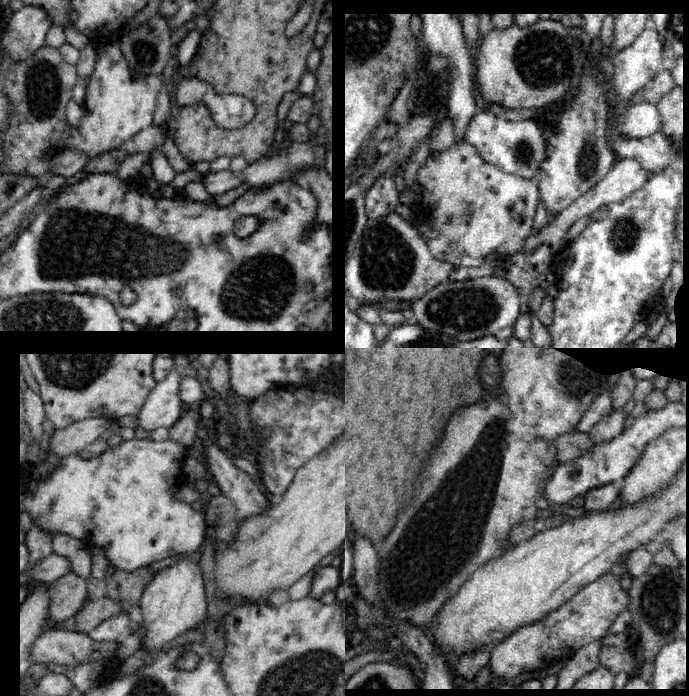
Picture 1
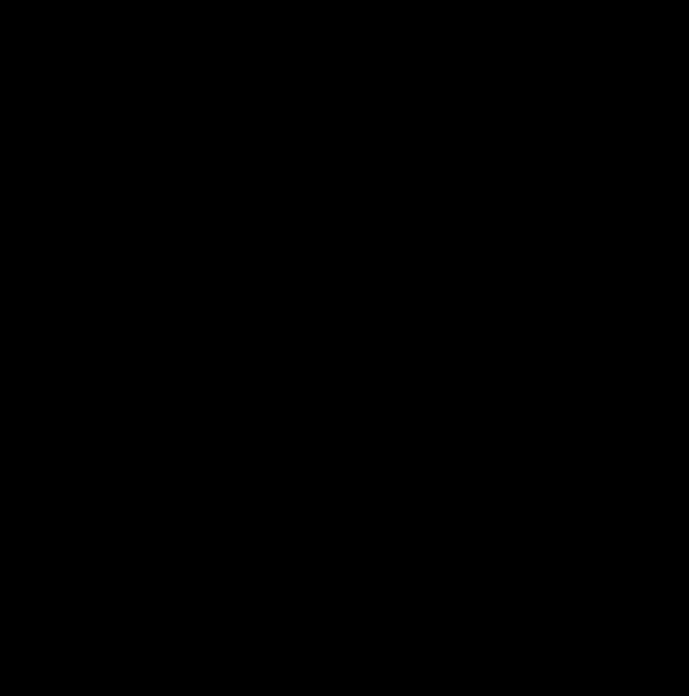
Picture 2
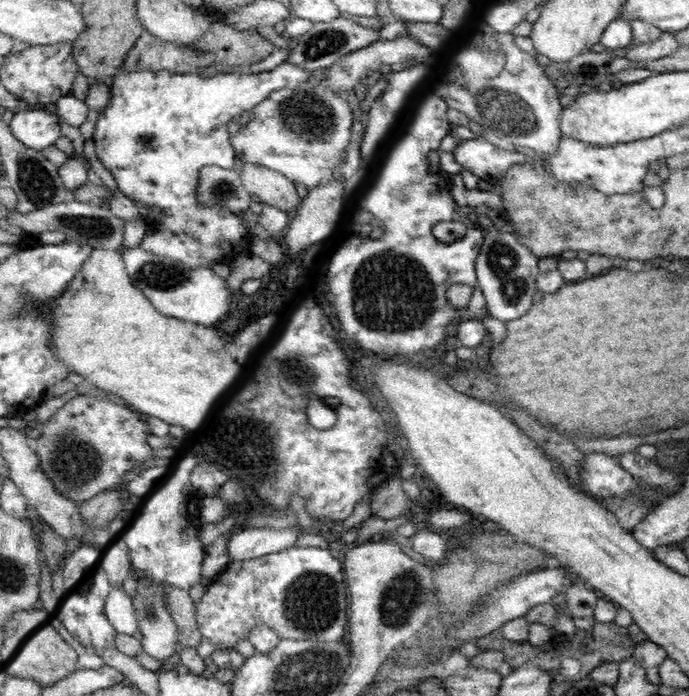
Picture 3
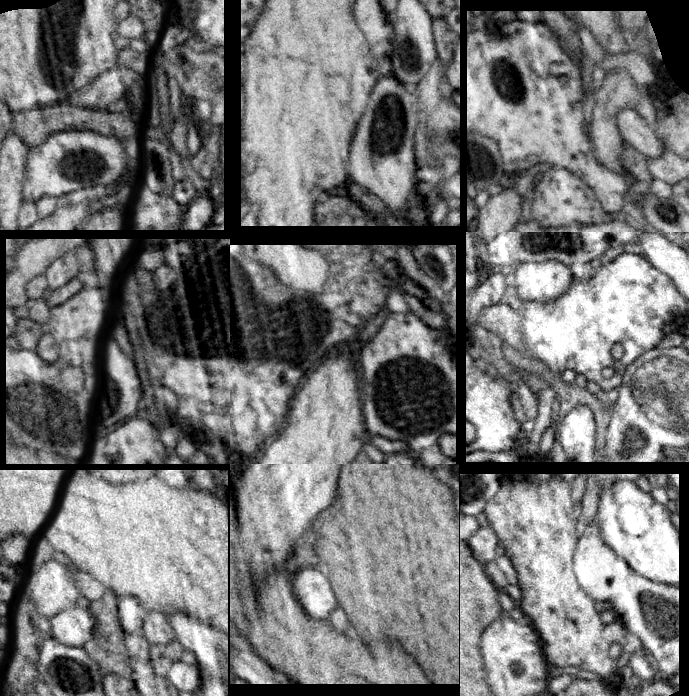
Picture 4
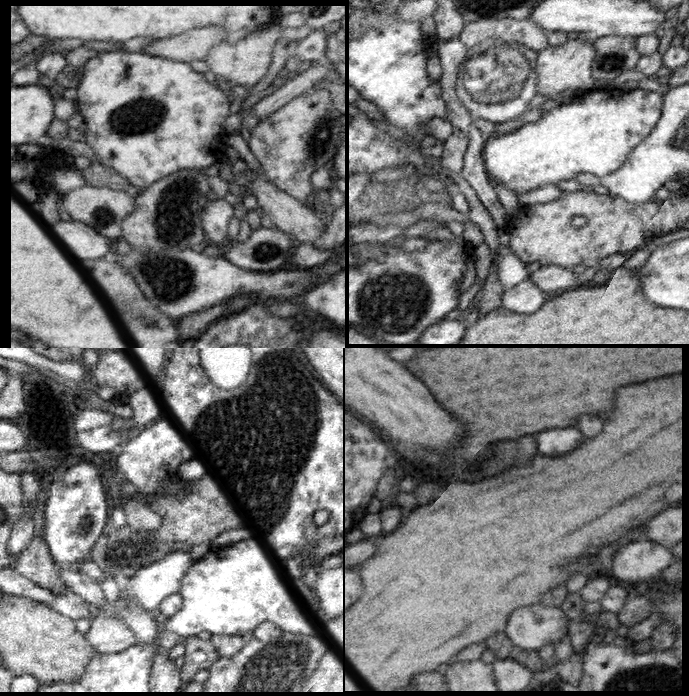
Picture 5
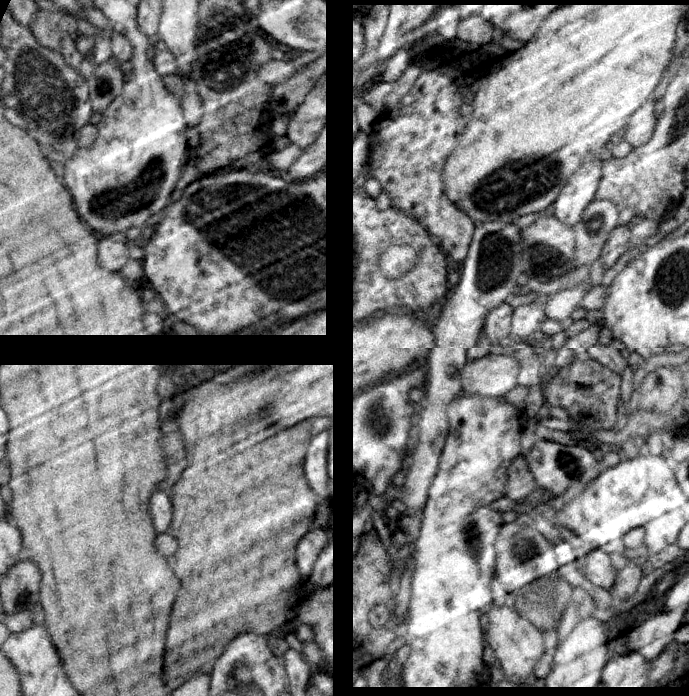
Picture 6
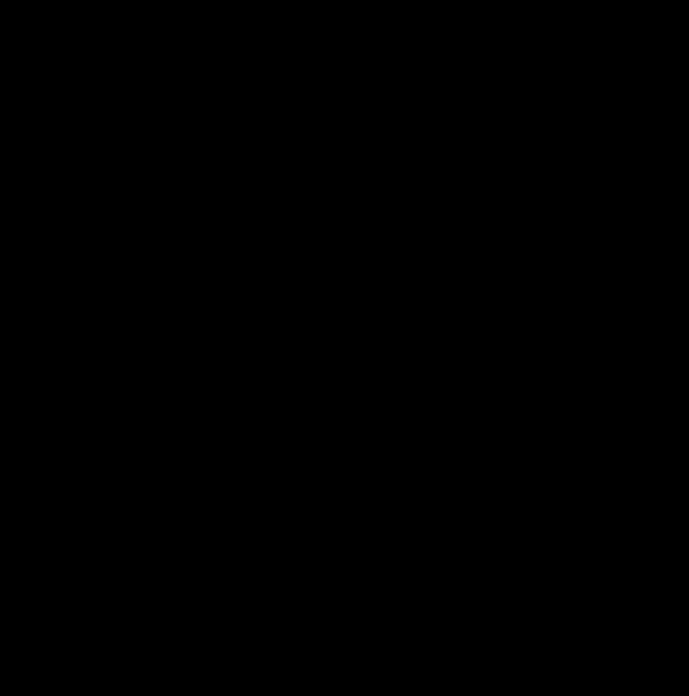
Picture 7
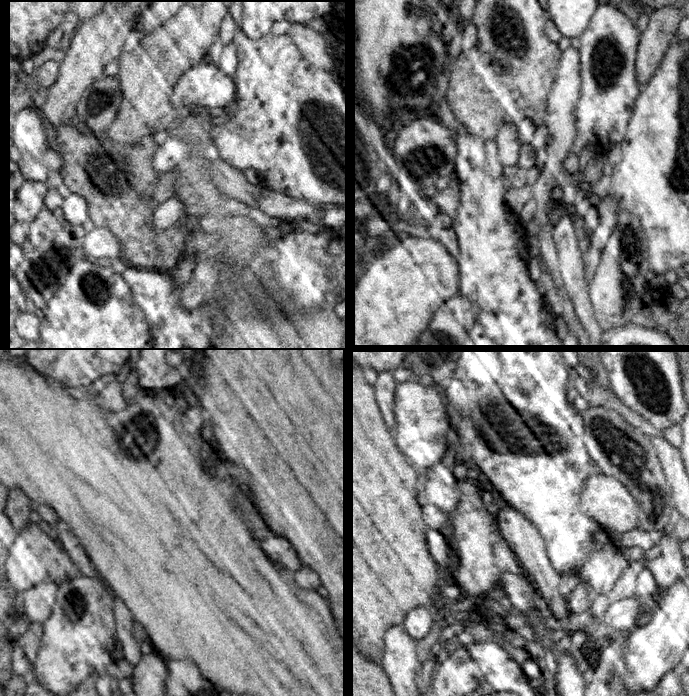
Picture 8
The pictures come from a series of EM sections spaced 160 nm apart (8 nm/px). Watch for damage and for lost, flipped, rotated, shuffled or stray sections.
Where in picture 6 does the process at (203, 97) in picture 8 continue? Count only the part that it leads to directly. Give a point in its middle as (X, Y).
(306, 21)

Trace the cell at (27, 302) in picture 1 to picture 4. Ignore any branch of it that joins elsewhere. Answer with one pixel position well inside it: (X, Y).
(561, 200)

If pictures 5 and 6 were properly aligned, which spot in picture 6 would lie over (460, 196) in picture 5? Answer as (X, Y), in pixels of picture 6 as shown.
(448, 521)

